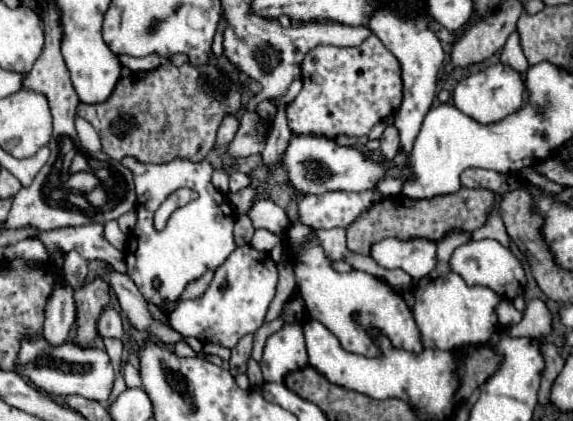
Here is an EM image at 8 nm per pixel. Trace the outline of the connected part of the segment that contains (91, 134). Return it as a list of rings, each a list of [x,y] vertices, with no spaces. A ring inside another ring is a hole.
[[[82,117],[76,119],[76,131],[78,131],[78,137],[80,137],[80,143],[82,147],[88,151],[88,153],[94,153],[94,151],[100,151],[100,139],[98,139],[98,133],[96,129]]]

